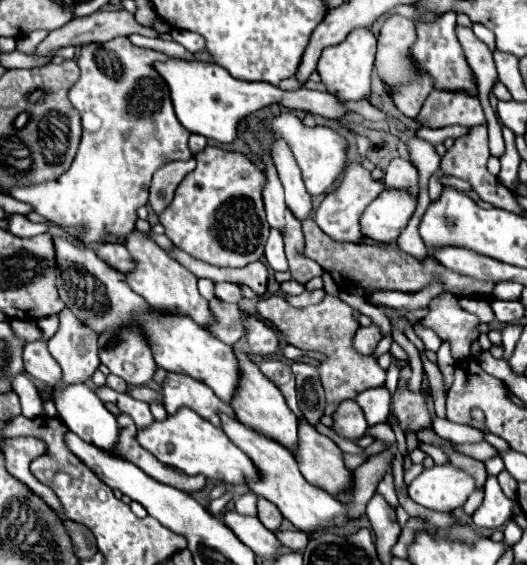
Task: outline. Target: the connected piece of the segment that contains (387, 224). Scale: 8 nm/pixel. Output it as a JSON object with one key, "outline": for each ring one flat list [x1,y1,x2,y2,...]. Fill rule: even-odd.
{"outline":[[385,189,363,213,359,225,363,237,373,241,391,243,395,241,401,231,407,227,417,199,405,191]]}

